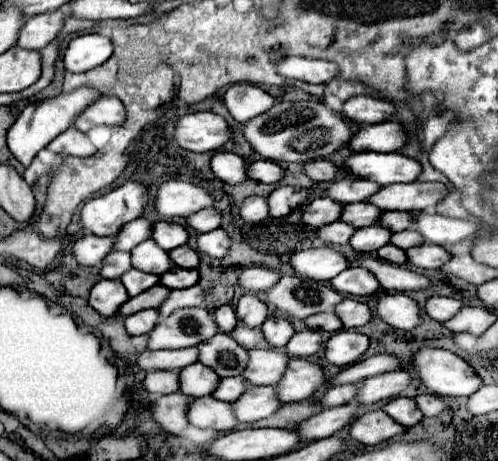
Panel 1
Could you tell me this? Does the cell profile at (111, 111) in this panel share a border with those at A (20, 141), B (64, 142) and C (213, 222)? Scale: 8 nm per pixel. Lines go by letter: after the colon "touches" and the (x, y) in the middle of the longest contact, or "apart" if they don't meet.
A: touches (84, 109)
B: touches (78, 129)
C: apart

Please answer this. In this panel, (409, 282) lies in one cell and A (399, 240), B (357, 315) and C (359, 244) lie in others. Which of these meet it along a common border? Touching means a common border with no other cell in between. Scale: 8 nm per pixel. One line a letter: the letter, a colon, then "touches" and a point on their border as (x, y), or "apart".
A: apart
B: apart
C: touches (366, 252)

